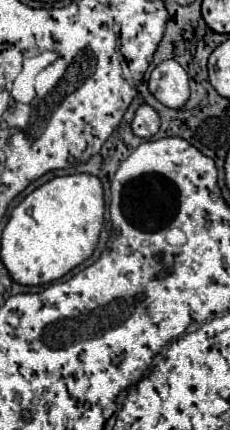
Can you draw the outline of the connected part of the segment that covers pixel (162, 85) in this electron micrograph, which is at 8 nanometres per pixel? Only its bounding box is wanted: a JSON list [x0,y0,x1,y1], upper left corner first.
[149,62,189,108]

